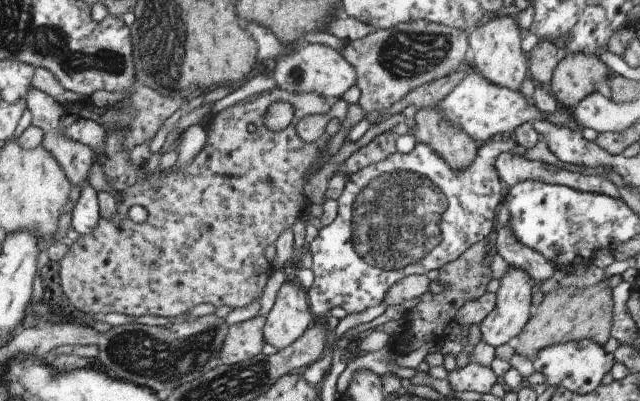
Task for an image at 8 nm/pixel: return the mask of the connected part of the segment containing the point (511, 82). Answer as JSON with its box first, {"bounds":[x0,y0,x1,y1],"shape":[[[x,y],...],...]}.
{"bounds":[470,16,528,90],"shape":[[[514,16],[494,18],[482,24],[480,28],[474,28],[470,32],[470,68],[482,78],[490,80],[492,84],[504,86],[508,90],[518,90],[522,80],[528,76],[528,58],[520,50],[520,34],[518,26],[514,22]]]}

